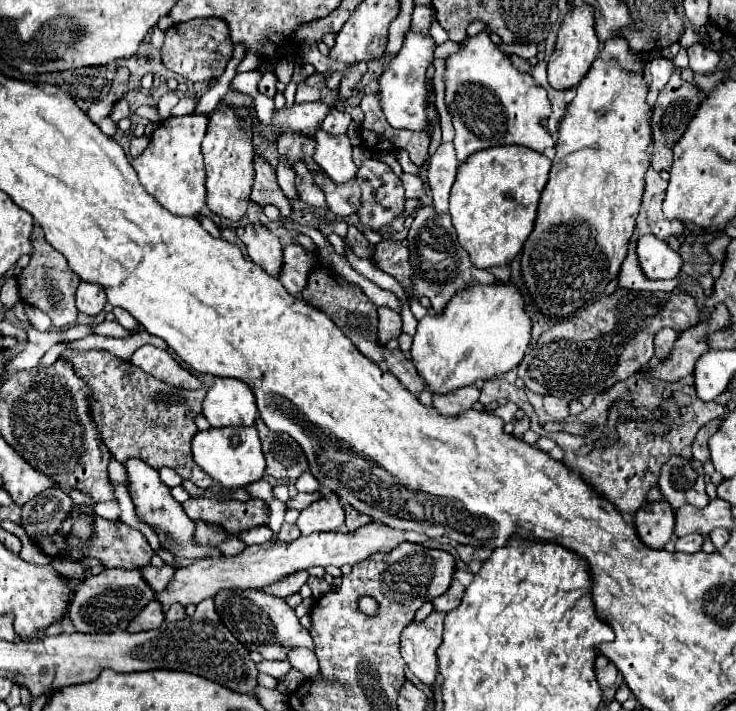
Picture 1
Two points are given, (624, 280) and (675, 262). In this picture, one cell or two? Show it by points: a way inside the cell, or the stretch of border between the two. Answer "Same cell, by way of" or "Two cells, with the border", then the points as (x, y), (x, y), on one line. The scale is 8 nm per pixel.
Two cells, with the border (636, 239), (636, 256), (638, 259), (638, 264), (641, 268), (641, 271), (643, 272), (643, 275), (648, 280), (658, 281), (677, 278)

